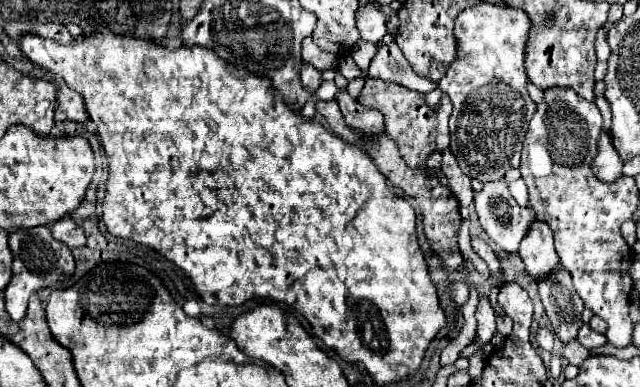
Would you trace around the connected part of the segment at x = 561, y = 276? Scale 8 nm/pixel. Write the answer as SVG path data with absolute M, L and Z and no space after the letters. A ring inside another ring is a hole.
M558 264L550 276L538 280L538 292L552 324L554 334L566 344L566 340L576 338L578 328L582 326L584 304L572 286L570 272Z

